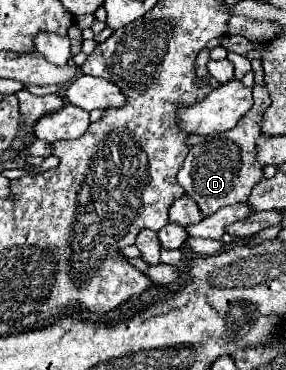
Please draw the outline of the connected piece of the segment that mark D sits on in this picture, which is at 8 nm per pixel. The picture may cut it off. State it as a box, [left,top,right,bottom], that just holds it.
[178,86,270,216]

